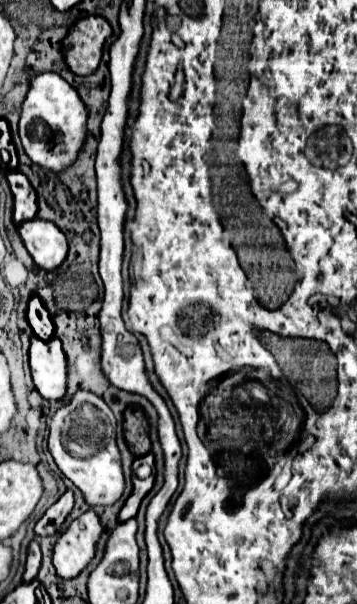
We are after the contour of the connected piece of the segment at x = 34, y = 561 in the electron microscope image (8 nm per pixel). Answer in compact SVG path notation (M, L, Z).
M32 541L30 547L28 547L28 559L26 559L24 581L26 581L26 583L34 581L36 575L38 575L38 571L40 571L40 547L38 547L36 541Z

